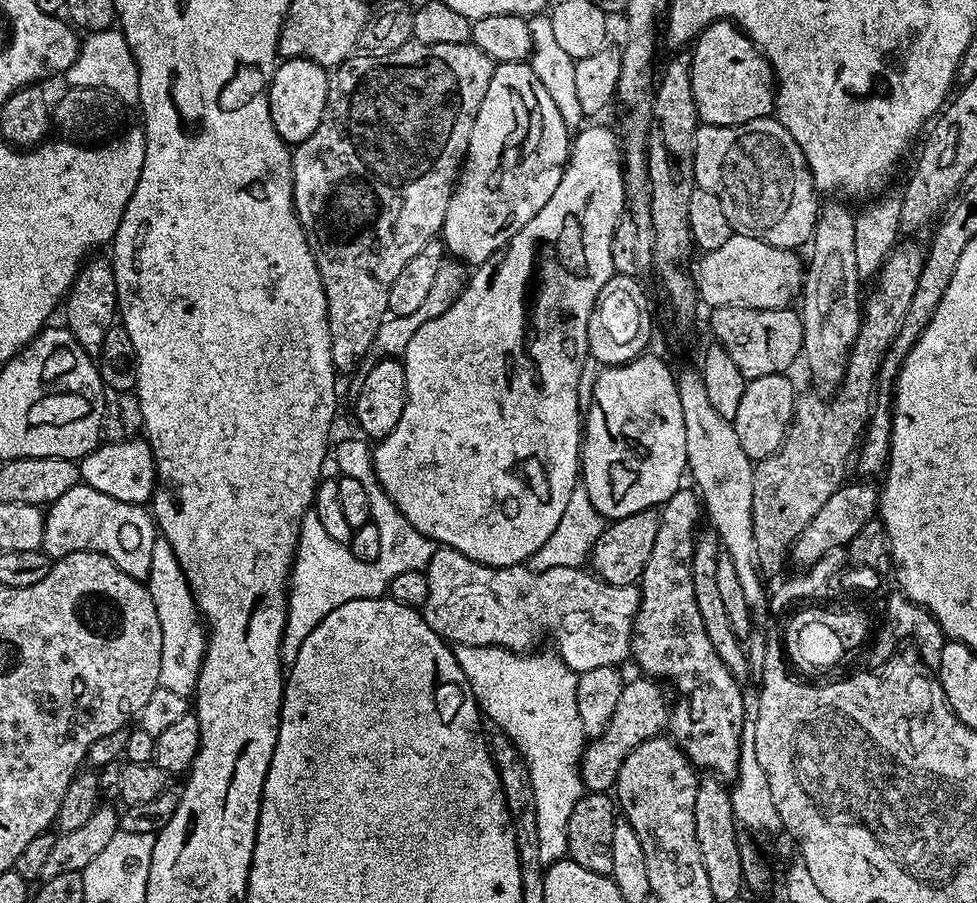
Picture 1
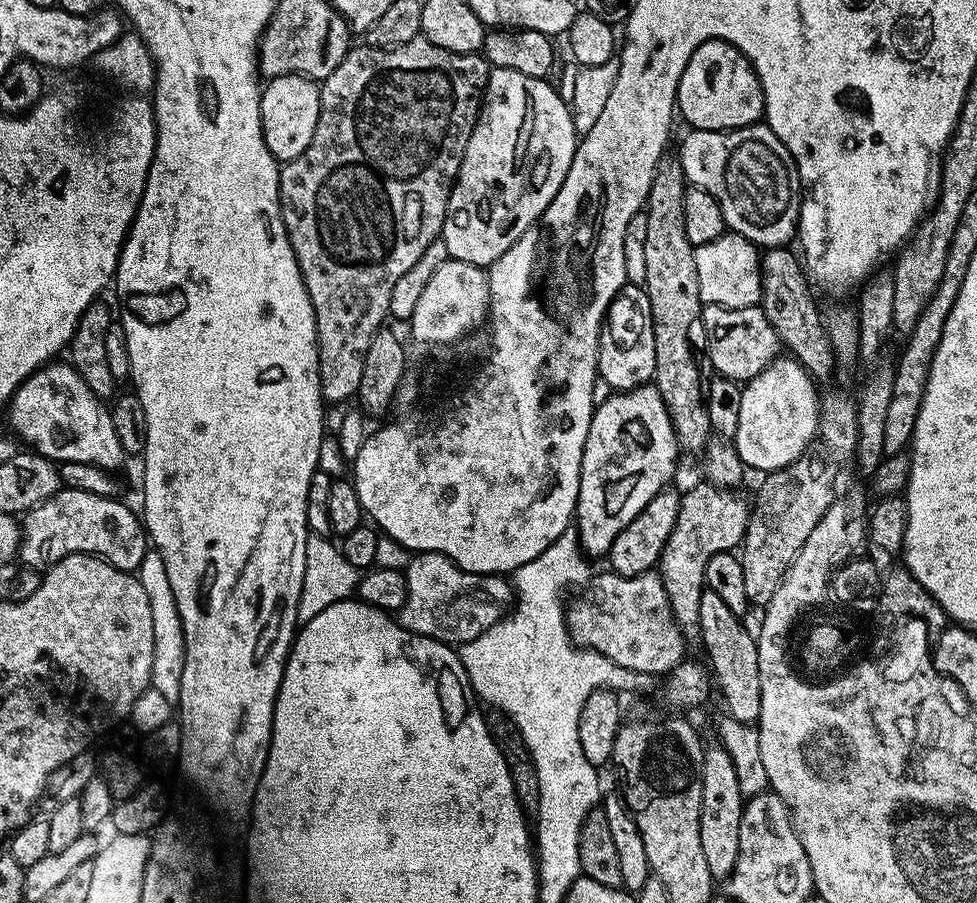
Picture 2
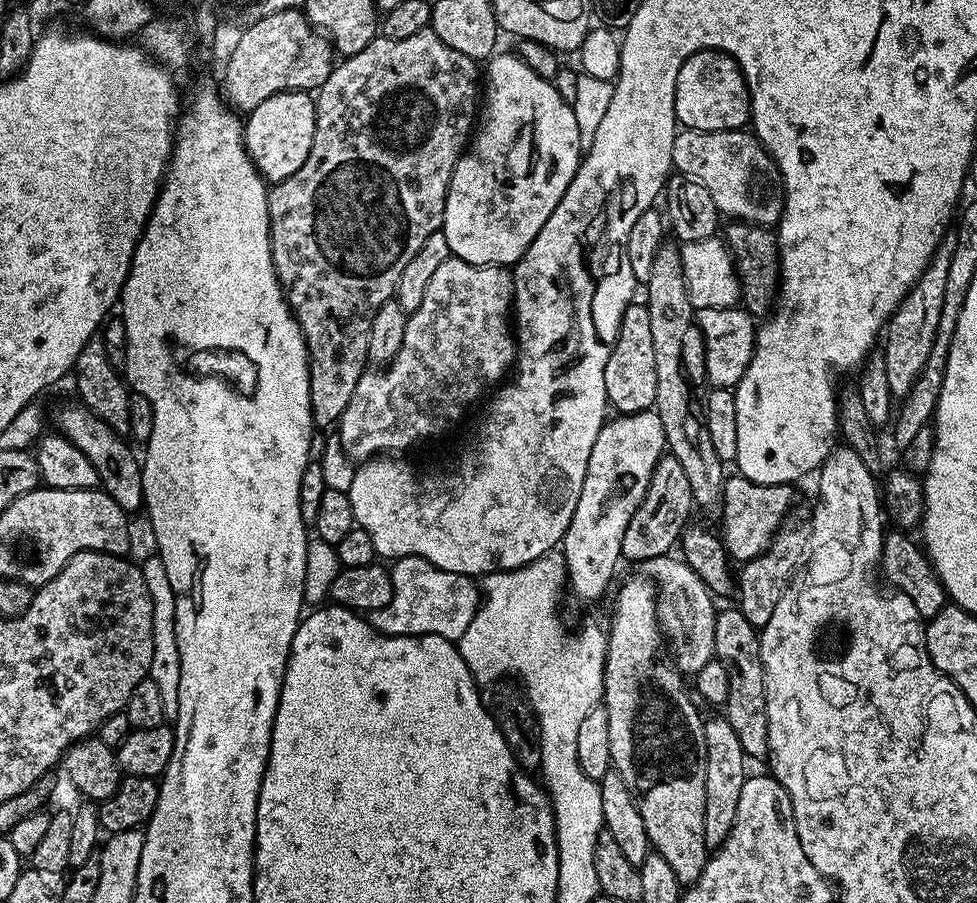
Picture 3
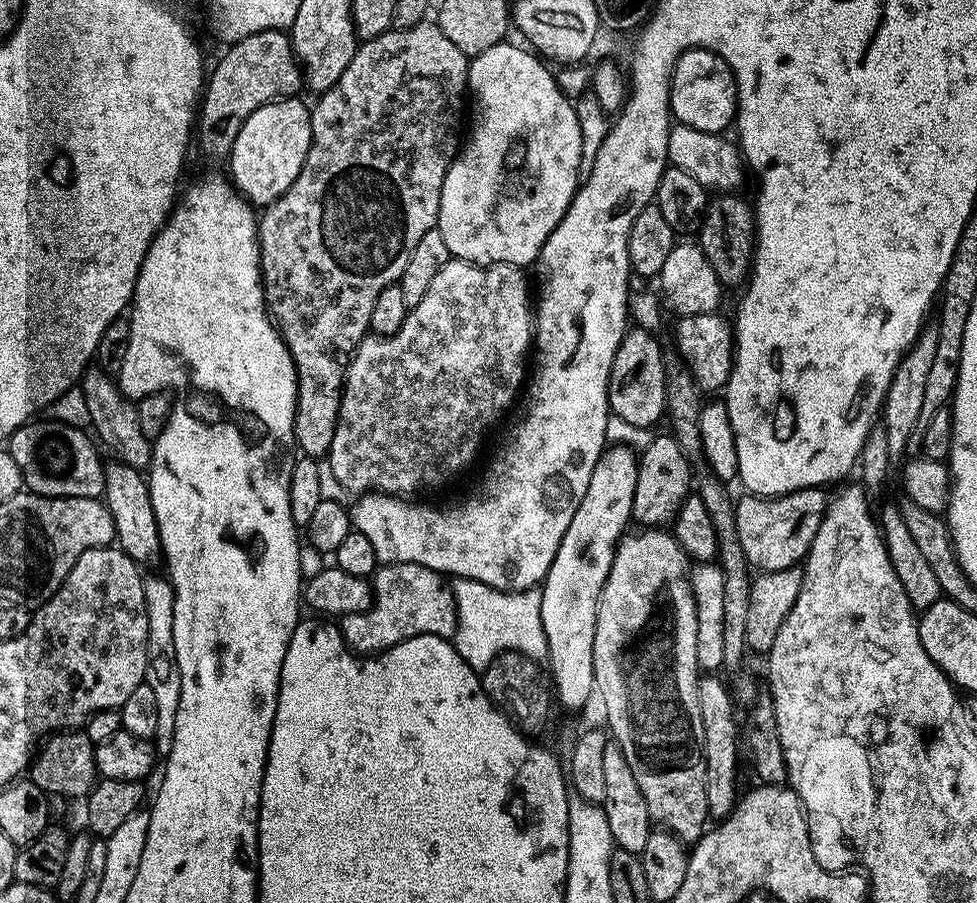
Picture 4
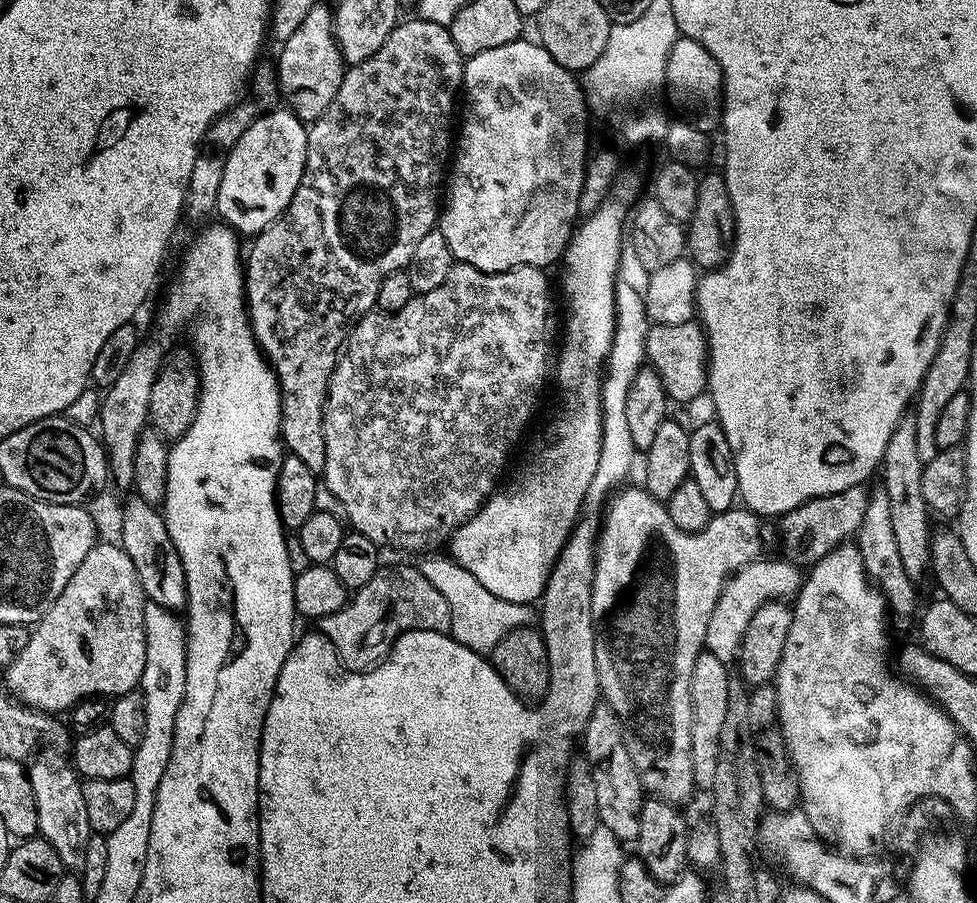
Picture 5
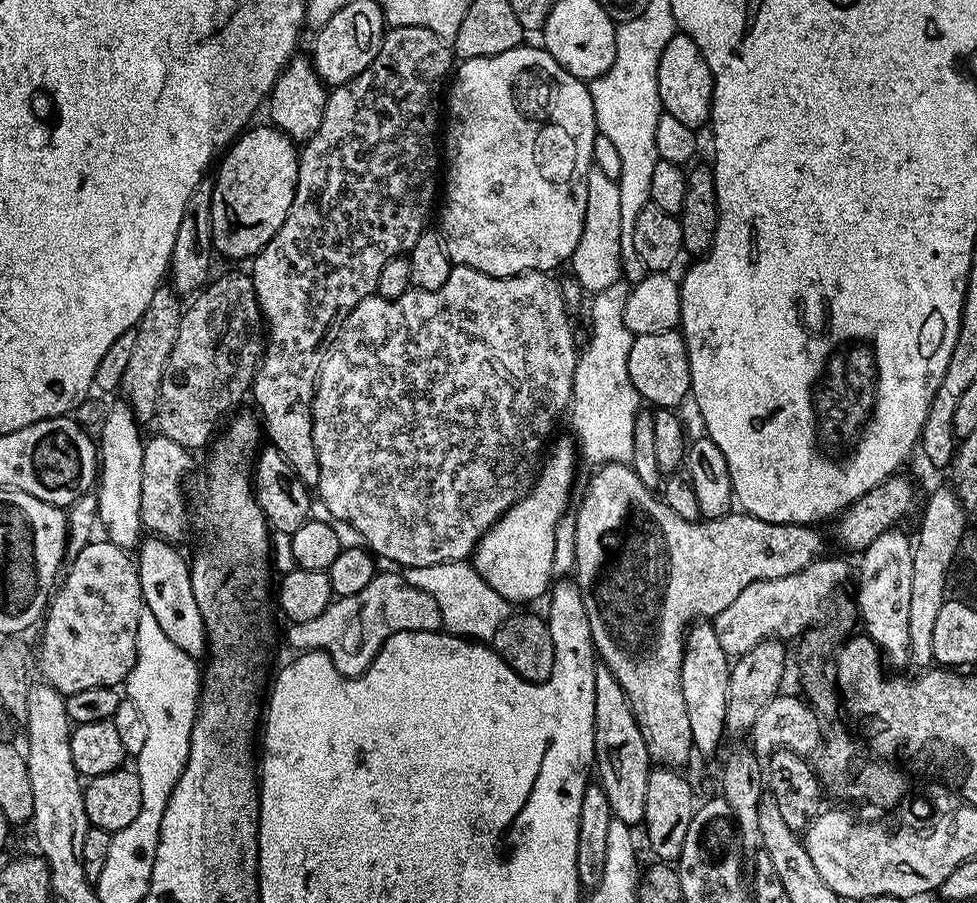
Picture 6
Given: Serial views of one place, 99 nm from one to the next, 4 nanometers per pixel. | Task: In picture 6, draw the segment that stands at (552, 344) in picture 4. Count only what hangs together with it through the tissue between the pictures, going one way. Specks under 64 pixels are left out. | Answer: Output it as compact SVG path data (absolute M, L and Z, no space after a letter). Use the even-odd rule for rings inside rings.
M564 444L561 448L556 448L548 455L543 457L542 463L536 473L536 481L532 484L532 491L527 492L520 500L516 501L516 504L510 510L506 510L506 514L501 520L496 523L492 529L489 530L486 535L484 535L479 542L476 543L476 550L472 553L470 557L470 563L473 568L478 570L478 574L486 581L490 586L494 586L494 590L498 590L498 594L502 594L502 598L506 598L509 602L516 606L524 606L527 600L536 600L544 591L548 588L548 583L554 580L554 573L552 570L552 563L554 562L554 530L558 526L559 520L562 518L564 512L570 507L570 501L568 499L572 496L572 483L576 480L576 464L578 466L578 452L575 447L571 444Z

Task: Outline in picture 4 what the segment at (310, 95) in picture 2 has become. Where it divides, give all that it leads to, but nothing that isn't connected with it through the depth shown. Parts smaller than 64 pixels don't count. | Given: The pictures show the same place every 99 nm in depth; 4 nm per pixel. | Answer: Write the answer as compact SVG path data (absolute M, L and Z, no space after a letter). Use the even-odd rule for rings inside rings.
M285 98L264 104L254 110L250 118L246 118L242 130L238 130L238 138L232 144L231 183L249 204L270 205L290 190L294 178L298 178L306 162L311 145L312 114L309 105L304 105L300 98Z

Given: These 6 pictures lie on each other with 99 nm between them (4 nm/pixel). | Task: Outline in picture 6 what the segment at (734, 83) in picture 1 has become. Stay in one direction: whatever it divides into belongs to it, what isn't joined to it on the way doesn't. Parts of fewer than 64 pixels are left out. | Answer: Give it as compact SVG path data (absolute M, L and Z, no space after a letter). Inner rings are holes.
M677 31L670 42L666 42L666 50L662 50L662 58L658 62L658 94L660 106L682 126L693 130L709 123L712 114L712 75L706 58L702 58L702 50L685 32Z

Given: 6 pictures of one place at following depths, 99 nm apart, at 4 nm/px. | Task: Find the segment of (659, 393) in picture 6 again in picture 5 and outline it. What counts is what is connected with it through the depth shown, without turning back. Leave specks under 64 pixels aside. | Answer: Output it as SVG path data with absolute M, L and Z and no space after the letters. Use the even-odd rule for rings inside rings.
M695 319L678 322L678 326L652 324L646 334L647 363L662 380L669 401L688 404L705 395L708 386L708 335Z

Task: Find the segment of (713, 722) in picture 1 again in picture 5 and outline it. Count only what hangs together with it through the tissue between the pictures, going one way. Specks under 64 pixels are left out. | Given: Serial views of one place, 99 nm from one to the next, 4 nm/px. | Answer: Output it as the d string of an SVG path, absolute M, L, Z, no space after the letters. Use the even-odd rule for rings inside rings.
M864 484L850 486L850 490L808 500L779 517L780 532L784 535L783 555L797 566L811 566L830 554L830 550L851 541L866 518L869 495L869 489Z

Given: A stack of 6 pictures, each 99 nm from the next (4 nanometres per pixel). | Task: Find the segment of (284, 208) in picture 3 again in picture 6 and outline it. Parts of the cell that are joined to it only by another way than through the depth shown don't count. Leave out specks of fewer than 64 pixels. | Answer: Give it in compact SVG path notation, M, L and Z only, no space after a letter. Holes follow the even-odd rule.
M422 26L389 27L385 31L384 41L374 58L374 62L370 62L370 66L366 66L366 70L362 70L362 74L358 74L350 82L335 85L329 91L326 114L322 114L322 126L318 126L316 133L306 141L299 153L300 165L298 166L296 193L294 194L294 202L286 214L286 222L282 222L278 234L274 234L274 238L270 238L270 242L266 242L263 250L251 257L250 275L258 298L260 312L264 315L266 343L264 359L260 361L260 366L256 370L256 378L252 381L250 396L251 399L256 399L257 410L255 409L255 411L262 421L262 432L267 443L278 449L282 458L286 458L286 462L290 462L294 474L298 474L298 478L302 478L302 482L306 485L316 486L320 483L318 450L314 450L312 403L316 393L316 383L320 377L320 368L324 364L324 357L330 351L329 341L327 339L324 341L324 335L328 331L331 333L334 325L343 320L350 309L358 306L358 302L362 302L375 293L378 286L378 274L382 274L382 266L386 266L386 262L390 262L390 258L401 255L405 250L412 248L414 242L418 242L418 238L426 230L427 224L424 223L428 220L432 199L435 196L437 199L438 196L438 169L442 164L442 156L438 151L438 129L442 124L442 93L445 91L446 81L453 68L454 53L445 40L438 38L438 34L434 34Z

